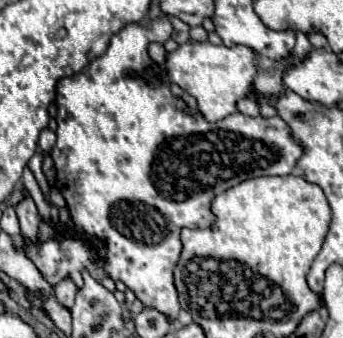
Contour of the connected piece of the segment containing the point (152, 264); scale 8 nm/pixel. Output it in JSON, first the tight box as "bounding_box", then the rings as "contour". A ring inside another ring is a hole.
{"bounding_box":[26,16,304,322],"contour":[[[158,16],[154,20],[142,20],[142,22],[130,22],[126,24],[118,34],[112,36],[110,40],[110,48],[106,50],[106,54],[102,58],[96,58],[84,72],[80,74],[74,74],[74,76],[68,76],[68,78],[62,78],[58,82],[58,94],[56,94],[56,106],[58,106],[58,116],[56,116],[56,122],[58,122],[58,130],[56,130],[56,144],[54,148],[50,150],[50,156],[54,158],[56,162],[56,184],[58,188],[62,190],[62,196],[66,198],[66,208],[70,210],[70,222],[68,222],[68,228],[60,234],[56,234],[54,238],[42,242],[40,246],[28,246],[26,248],[26,254],[28,258],[32,258],[32,262],[36,264],[36,268],[44,274],[44,278],[48,278],[48,282],[52,282],[52,288],[56,288],[56,284],[60,284],[64,278],[72,280],[76,284],[76,288],[80,288],[84,284],[82,280],[82,272],[88,270],[98,282],[102,282],[102,278],[110,276],[114,282],[120,280],[124,282],[134,294],[136,298],[146,306],[146,308],[154,308],[154,310],[160,310],[162,314],[168,314],[168,320],[174,322],[178,318],[178,312],[180,312],[180,304],[178,304],[178,294],[176,294],[176,288],[174,288],[174,278],[172,278],[172,270],[174,266],[178,264],[178,258],[180,258],[180,230],[186,226],[186,228],[208,228],[214,224],[214,214],[210,212],[210,202],[216,194],[248,180],[248,178],[256,178],[256,176],[286,176],[286,174],[292,174],[292,168],[296,166],[296,162],[302,158],[304,154],[304,148],[292,138],[292,132],[290,132],[290,126],[276,114],[272,118],[264,118],[264,116],[244,116],[240,112],[236,114],[230,114],[228,118],[220,120],[220,122],[206,122],[200,114],[194,114],[194,116],[186,116],[184,114],[184,102],[178,100],[170,88],[166,84],[148,84],[144,78],[140,78],[140,74],[150,66],[150,56],[148,56],[148,44],[154,42],[156,38],[170,38],[172,34],[172,22],[168,16]],[[98,248],[104,248],[106,250],[106,256],[100,258],[98,256]]]}

